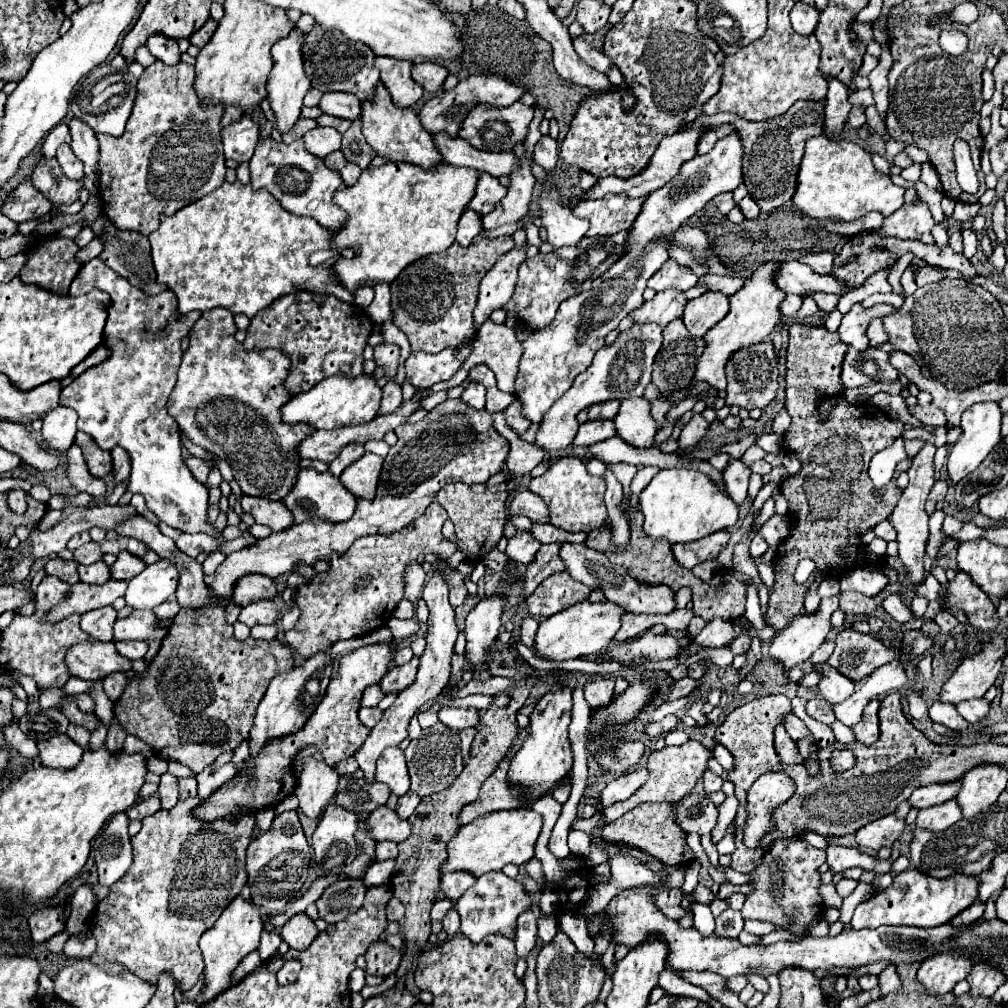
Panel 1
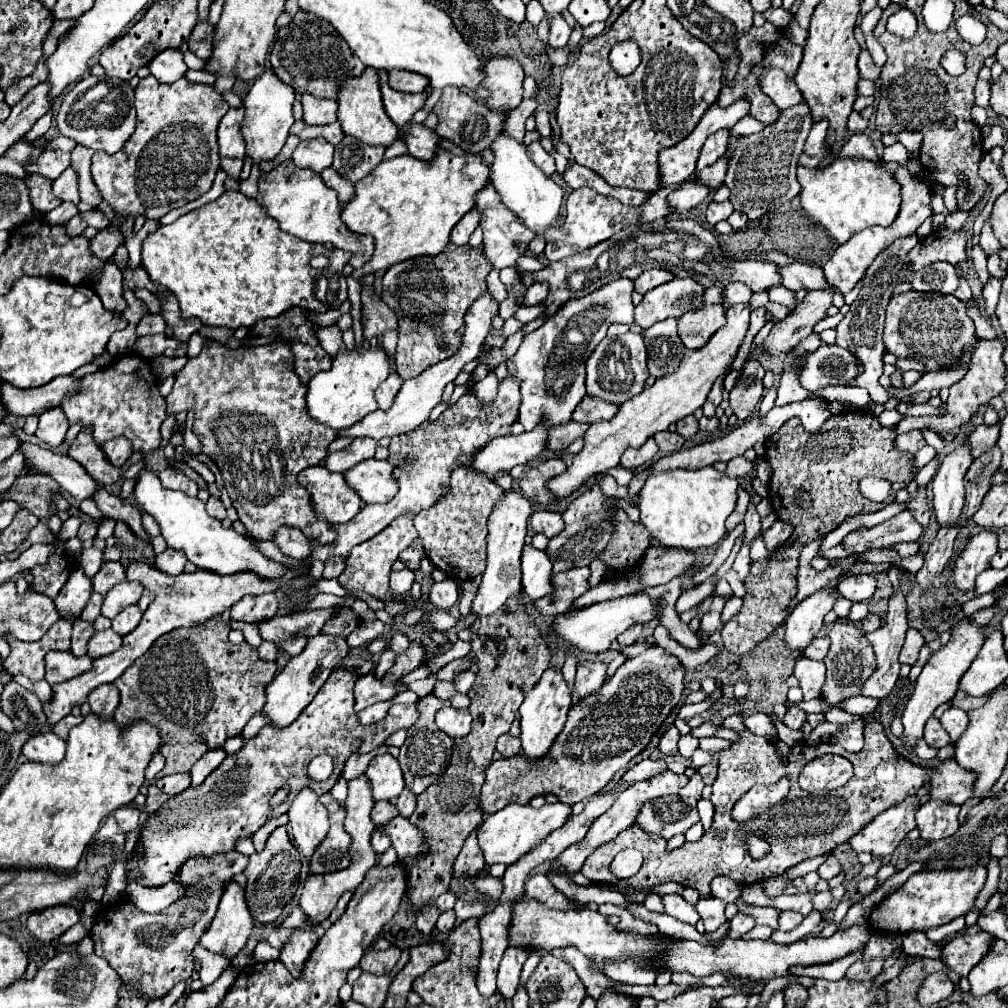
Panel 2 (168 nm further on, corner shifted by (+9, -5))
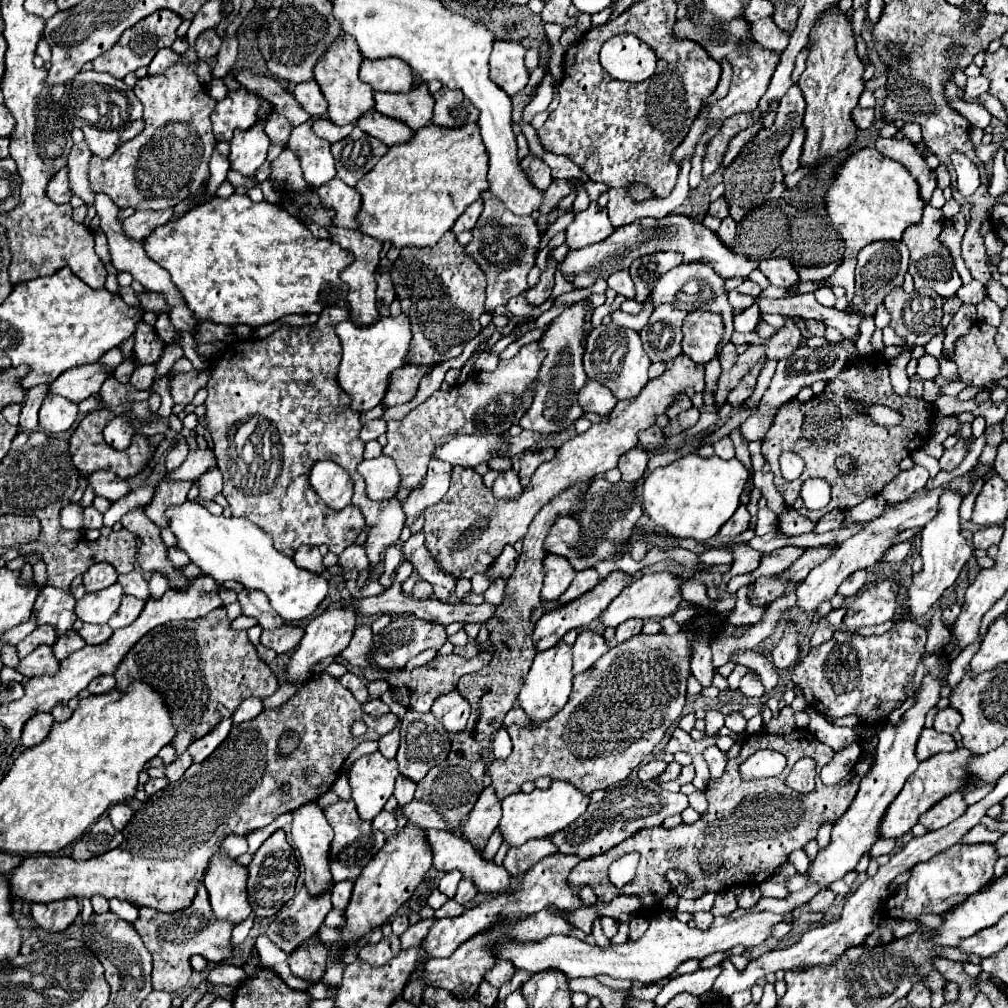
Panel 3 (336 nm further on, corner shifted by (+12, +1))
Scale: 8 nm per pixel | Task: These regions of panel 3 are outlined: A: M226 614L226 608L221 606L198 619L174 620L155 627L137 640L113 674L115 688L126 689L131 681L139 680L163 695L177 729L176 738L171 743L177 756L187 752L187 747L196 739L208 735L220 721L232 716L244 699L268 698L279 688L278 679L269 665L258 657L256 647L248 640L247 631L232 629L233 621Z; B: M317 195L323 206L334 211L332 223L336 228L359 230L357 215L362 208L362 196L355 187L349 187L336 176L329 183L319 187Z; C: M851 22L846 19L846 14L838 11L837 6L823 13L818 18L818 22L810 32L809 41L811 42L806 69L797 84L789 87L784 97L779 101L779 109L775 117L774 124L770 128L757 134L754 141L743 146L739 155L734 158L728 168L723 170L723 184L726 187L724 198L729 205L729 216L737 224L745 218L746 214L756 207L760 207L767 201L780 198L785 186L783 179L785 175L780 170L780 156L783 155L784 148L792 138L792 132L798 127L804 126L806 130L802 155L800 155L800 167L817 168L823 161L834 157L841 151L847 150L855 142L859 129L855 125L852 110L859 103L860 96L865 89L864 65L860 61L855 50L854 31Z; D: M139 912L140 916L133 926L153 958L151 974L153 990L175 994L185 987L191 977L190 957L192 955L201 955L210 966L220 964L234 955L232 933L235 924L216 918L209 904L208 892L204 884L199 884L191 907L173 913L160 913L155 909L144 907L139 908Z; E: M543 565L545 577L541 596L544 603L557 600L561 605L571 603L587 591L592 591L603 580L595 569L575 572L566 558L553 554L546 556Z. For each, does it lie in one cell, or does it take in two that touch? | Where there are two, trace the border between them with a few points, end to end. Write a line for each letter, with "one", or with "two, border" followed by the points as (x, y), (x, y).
A: one
B: one
C: two, border (797, 84), (805, 102), (804, 114), (801, 120), (802, 125)
D: one
E: two, border (576, 572), (567, 588), (557, 599)

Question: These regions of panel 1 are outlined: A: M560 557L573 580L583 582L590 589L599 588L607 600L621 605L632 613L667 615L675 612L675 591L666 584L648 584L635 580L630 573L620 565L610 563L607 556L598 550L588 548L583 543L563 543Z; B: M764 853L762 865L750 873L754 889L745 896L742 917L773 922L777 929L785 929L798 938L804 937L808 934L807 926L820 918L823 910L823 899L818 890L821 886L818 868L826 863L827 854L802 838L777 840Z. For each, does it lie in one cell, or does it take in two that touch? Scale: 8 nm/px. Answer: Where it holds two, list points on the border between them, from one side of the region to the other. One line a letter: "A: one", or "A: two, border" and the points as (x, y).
A: one
B: one

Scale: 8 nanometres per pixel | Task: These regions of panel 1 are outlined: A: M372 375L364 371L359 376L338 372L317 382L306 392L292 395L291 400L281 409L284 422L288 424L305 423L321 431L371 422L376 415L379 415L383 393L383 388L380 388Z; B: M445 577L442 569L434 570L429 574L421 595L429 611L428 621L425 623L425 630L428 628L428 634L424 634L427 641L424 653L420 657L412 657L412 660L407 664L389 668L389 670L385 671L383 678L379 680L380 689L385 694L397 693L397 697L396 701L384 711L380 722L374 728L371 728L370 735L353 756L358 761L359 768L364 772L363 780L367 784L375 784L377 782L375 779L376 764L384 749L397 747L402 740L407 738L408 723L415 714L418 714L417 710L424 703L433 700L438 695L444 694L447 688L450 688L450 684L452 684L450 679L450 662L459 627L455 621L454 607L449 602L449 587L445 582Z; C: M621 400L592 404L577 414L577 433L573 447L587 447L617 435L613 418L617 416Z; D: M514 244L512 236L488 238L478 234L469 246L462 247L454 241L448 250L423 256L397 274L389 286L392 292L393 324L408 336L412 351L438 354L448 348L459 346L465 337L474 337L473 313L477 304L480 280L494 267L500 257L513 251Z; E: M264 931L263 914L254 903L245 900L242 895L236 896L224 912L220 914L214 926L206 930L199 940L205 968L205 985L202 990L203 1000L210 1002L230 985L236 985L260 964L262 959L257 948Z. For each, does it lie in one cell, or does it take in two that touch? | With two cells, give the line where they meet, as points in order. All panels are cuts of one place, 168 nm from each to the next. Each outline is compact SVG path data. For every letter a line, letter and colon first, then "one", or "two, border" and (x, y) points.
A: one
B: two, border (419, 657), (418, 667), (412, 682), (397, 693)
C: two, border (612, 420), (589, 419), (577, 424)
D: one
E: two, border (256, 950), (254, 949), (248, 953), (231, 972), (231, 984)

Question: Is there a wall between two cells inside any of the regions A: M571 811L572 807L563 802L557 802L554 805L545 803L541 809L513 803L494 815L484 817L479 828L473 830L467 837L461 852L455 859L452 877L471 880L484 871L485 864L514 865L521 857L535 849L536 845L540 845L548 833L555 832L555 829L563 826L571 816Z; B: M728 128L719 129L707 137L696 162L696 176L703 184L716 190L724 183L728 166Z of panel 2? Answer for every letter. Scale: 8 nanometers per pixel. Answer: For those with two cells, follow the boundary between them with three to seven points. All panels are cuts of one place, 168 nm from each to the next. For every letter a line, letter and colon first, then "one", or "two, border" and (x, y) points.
A: two, border (476, 830), (475, 838), (479, 851), (486, 863)
B: two, border (725, 154), (717, 158), (709, 166), (696, 171)

